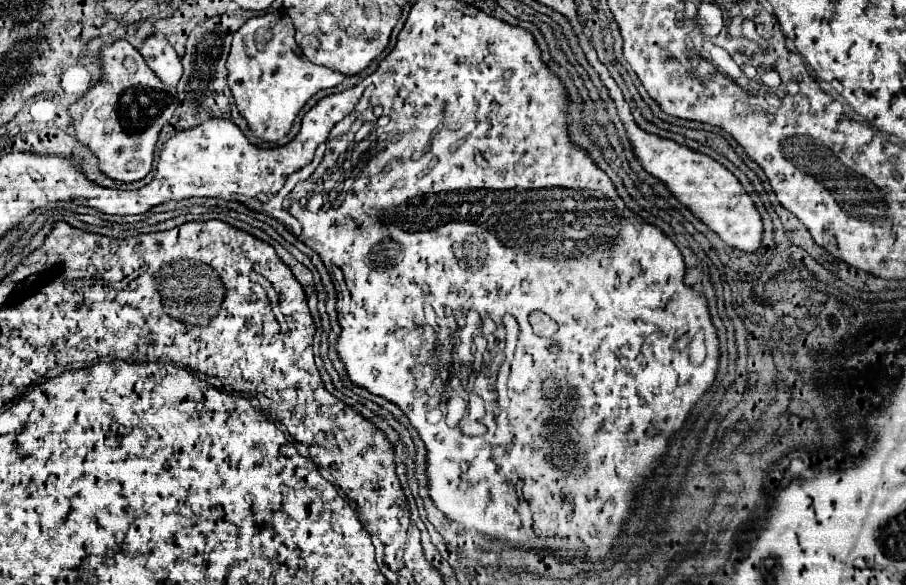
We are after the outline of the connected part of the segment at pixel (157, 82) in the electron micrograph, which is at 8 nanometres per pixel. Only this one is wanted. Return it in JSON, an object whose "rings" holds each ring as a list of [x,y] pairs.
{"rings":[[[126,40],[100,48],[98,58],[104,74],[96,86],[68,108],[72,116],[70,128],[74,138],[98,158],[100,172],[118,182],[136,182],[150,172],[158,134],[178,104],[176,88],[166,86]]]}

